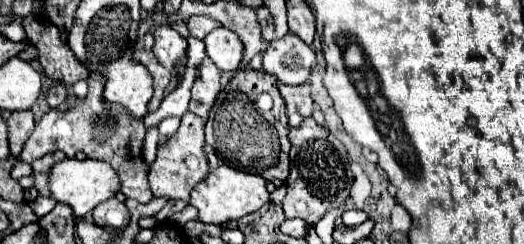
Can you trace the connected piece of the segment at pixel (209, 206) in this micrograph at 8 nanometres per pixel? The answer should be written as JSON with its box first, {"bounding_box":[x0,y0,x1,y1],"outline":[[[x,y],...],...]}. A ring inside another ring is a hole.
{"bounding_box":[189,165,269,223],"outline":[[[221,165],[217,169],[213,169],[207,175],[207,179],[203,179],[191,191],[189,203],[199,209],[199,221],[203,221],[203,223],[223,223],[223,221],[229,221],[229,219],[241,219],[243,215],[253,213],[255,209],[269,203],[269,191],[267,191],[267,183],[265,183],[263,177]]]}

